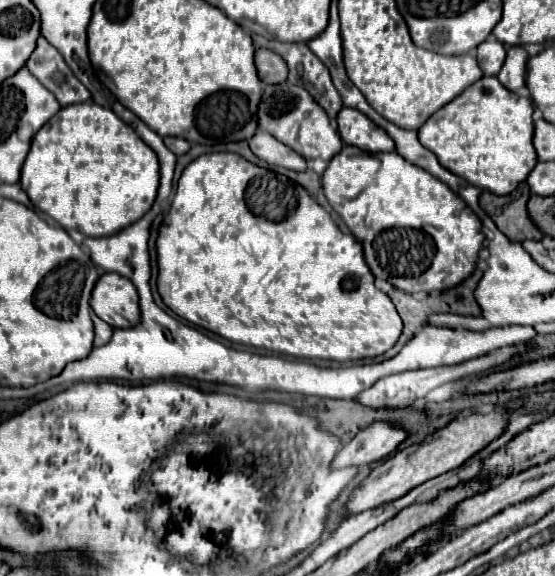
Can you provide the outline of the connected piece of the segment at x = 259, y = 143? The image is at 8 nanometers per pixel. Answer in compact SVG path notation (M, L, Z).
M256 132L256 136L252 136L248 142L250 142L250 150L268 164L276 164L296 172L306 170L306 160L296 152L292 152L292 148L282 146L282 142L278 142L268 132Z

